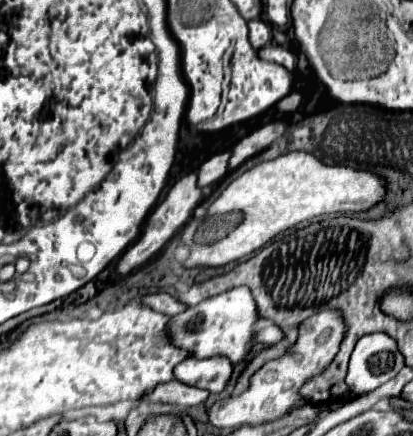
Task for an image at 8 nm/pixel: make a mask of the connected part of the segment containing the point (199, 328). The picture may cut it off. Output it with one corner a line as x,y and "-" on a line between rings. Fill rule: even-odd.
233,287
231,291
219,293
215,297
205,299
203,303
189,307
187,311
175,315
167,327
171,341
177,347
183,347
193,353
193,357
203,359
203,357
215,357
223,355
227,357
233,365
239,365
247,361
251,343
255,341
255,323
259,319
255,299
247,287

